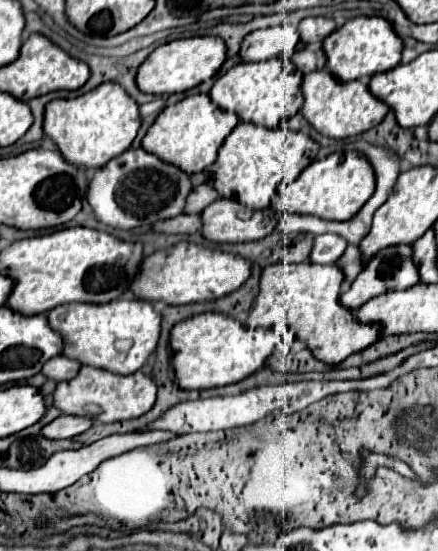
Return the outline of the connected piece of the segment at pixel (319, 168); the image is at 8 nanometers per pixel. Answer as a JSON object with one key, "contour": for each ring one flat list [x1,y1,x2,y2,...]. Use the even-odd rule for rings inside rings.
{"contour":[[358,151,332,153,324,159,316,159,314,165,308,165,298,175,298,181,290,181,282,185,272,201,272,207,286,215,298,213,298,215,314,215,332,221,348,221,370,199,374,187,376,187,376,179,374,179,372,165,366,161,366,157,362,157,362,153]]}

